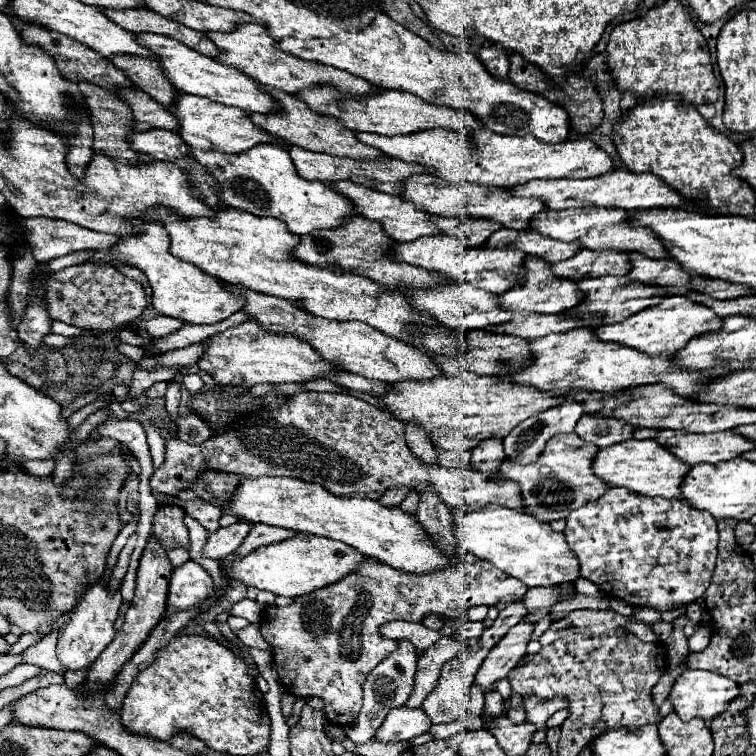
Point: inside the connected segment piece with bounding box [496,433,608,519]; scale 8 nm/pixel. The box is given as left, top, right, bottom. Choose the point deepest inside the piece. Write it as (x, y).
(561, 480)

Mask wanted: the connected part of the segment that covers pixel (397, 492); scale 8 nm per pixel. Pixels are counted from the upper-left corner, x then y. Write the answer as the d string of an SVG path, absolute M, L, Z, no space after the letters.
M402 487L402 489L392 489L392 491L386 491L382 497L380 497L380 503L384 505L384 507L398 507L400 503L402 503L402 499L406 497L406 489Z

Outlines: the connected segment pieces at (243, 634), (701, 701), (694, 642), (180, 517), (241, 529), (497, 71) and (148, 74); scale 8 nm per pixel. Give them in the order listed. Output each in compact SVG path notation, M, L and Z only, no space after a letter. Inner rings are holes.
M258 623L248 625L246 629L238 631L236 635L238 635L238 639L240 639L244 645L248 645L248 647L256 647L256 649L262 649L262 651L266 651L266 653L272 655L272 647L270 647L270 643L260 635L260 625L258 625Z
M684 669L680 677L674 681L668 701L674 705L674 713L682 721L690 721L692 717L702 717L706 721L714 719L714 715L722 713L726 709L726 703L730 703L734 697L738 697L738 685L718 673L712 671L694 671L694 669Z
M700 627L692 637L690 637L690 649L692 651L702 651L710 641L710 629Z
M160 503L158 511L154 515L154 527L152 533L166 543L168 549L182 545L188 549L188 529L184 525L184 509L180 509L174 503Z
M238 521L226 529L218 529L218 531L210 533L208 543L204 547L204 557L222 559L222 557L234 553L242 545L242 541L250 533L250 529L252 529L252 523Z
M486 47L486 49L480 49L478 57L494 79L508 79L510 61L508 61L508 53L504 49Z
M112 55L110 63L122 69L122 73L130 79L130 83L150 95L154 101L162 105L170 105L174 101L174 85L162 75L162 67L154 59L136 57L136 55Z

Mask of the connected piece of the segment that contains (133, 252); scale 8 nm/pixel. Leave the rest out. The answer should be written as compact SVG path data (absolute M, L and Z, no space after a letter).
M134 219L134 227L138 227L136 235L122 235L120 241L114 243L108 251L116 261L138 267L148 277L148 283L152 287L152 307L160 314L192 324L214 324L240 311L242 299L226 295L216 277L210 277L202 269L176 259L168 251L170 239L164 227L154 221L148 223L142 219Z

